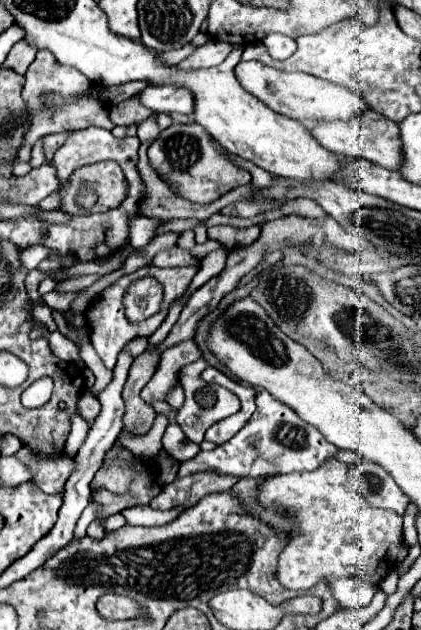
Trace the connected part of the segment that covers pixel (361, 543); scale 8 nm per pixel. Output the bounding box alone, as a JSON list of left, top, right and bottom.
[259,460,403,590]

